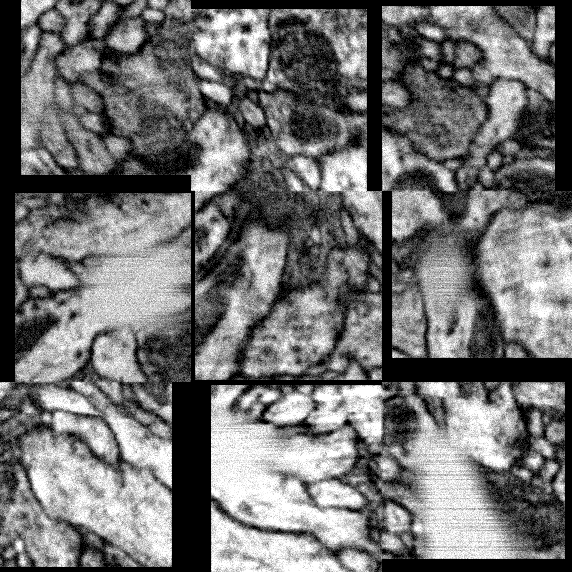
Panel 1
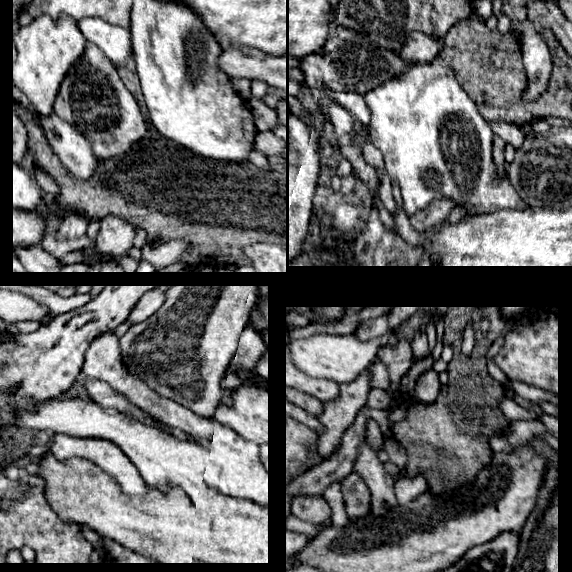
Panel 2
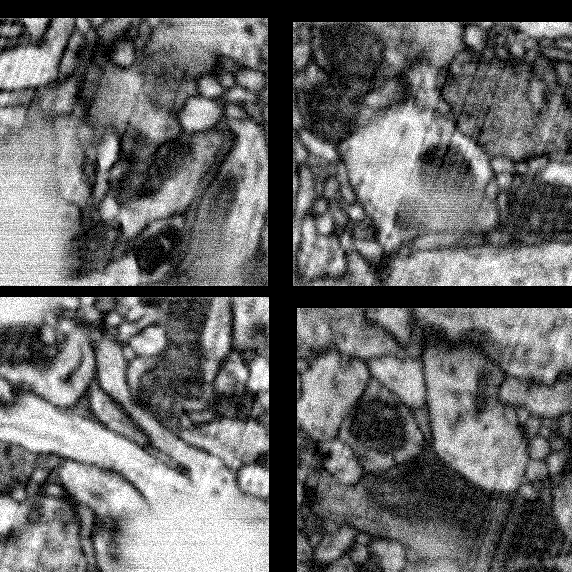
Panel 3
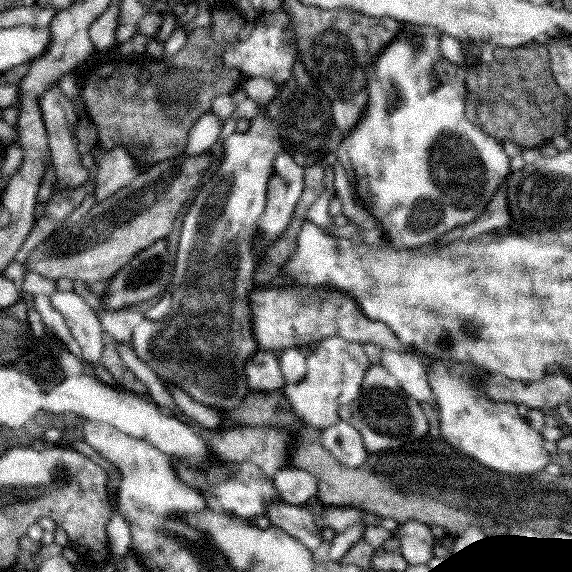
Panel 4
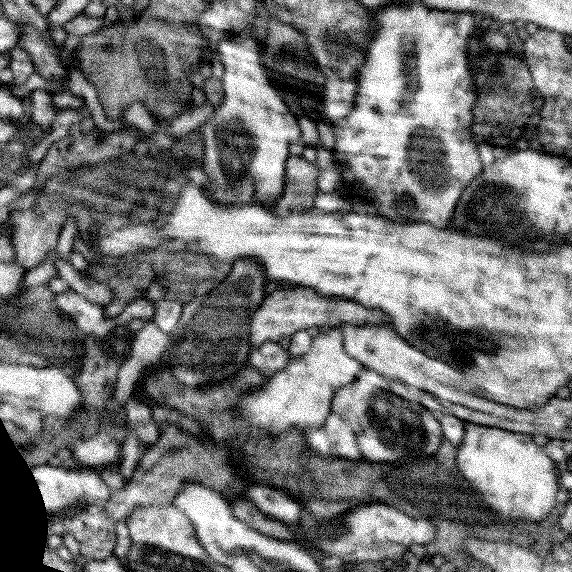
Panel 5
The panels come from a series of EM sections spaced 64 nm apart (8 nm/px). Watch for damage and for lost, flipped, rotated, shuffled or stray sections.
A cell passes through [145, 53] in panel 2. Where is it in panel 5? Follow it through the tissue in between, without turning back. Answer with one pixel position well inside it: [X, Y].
[507, 467]

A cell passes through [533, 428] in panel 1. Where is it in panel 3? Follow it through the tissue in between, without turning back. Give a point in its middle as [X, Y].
[539, 449]

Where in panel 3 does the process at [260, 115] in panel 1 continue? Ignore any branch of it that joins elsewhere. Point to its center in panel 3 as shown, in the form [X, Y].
[236, 94]

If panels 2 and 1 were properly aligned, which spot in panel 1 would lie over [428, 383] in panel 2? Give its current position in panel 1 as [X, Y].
[127, 27]

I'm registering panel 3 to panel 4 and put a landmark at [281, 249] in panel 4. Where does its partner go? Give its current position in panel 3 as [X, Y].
[259, 246]

